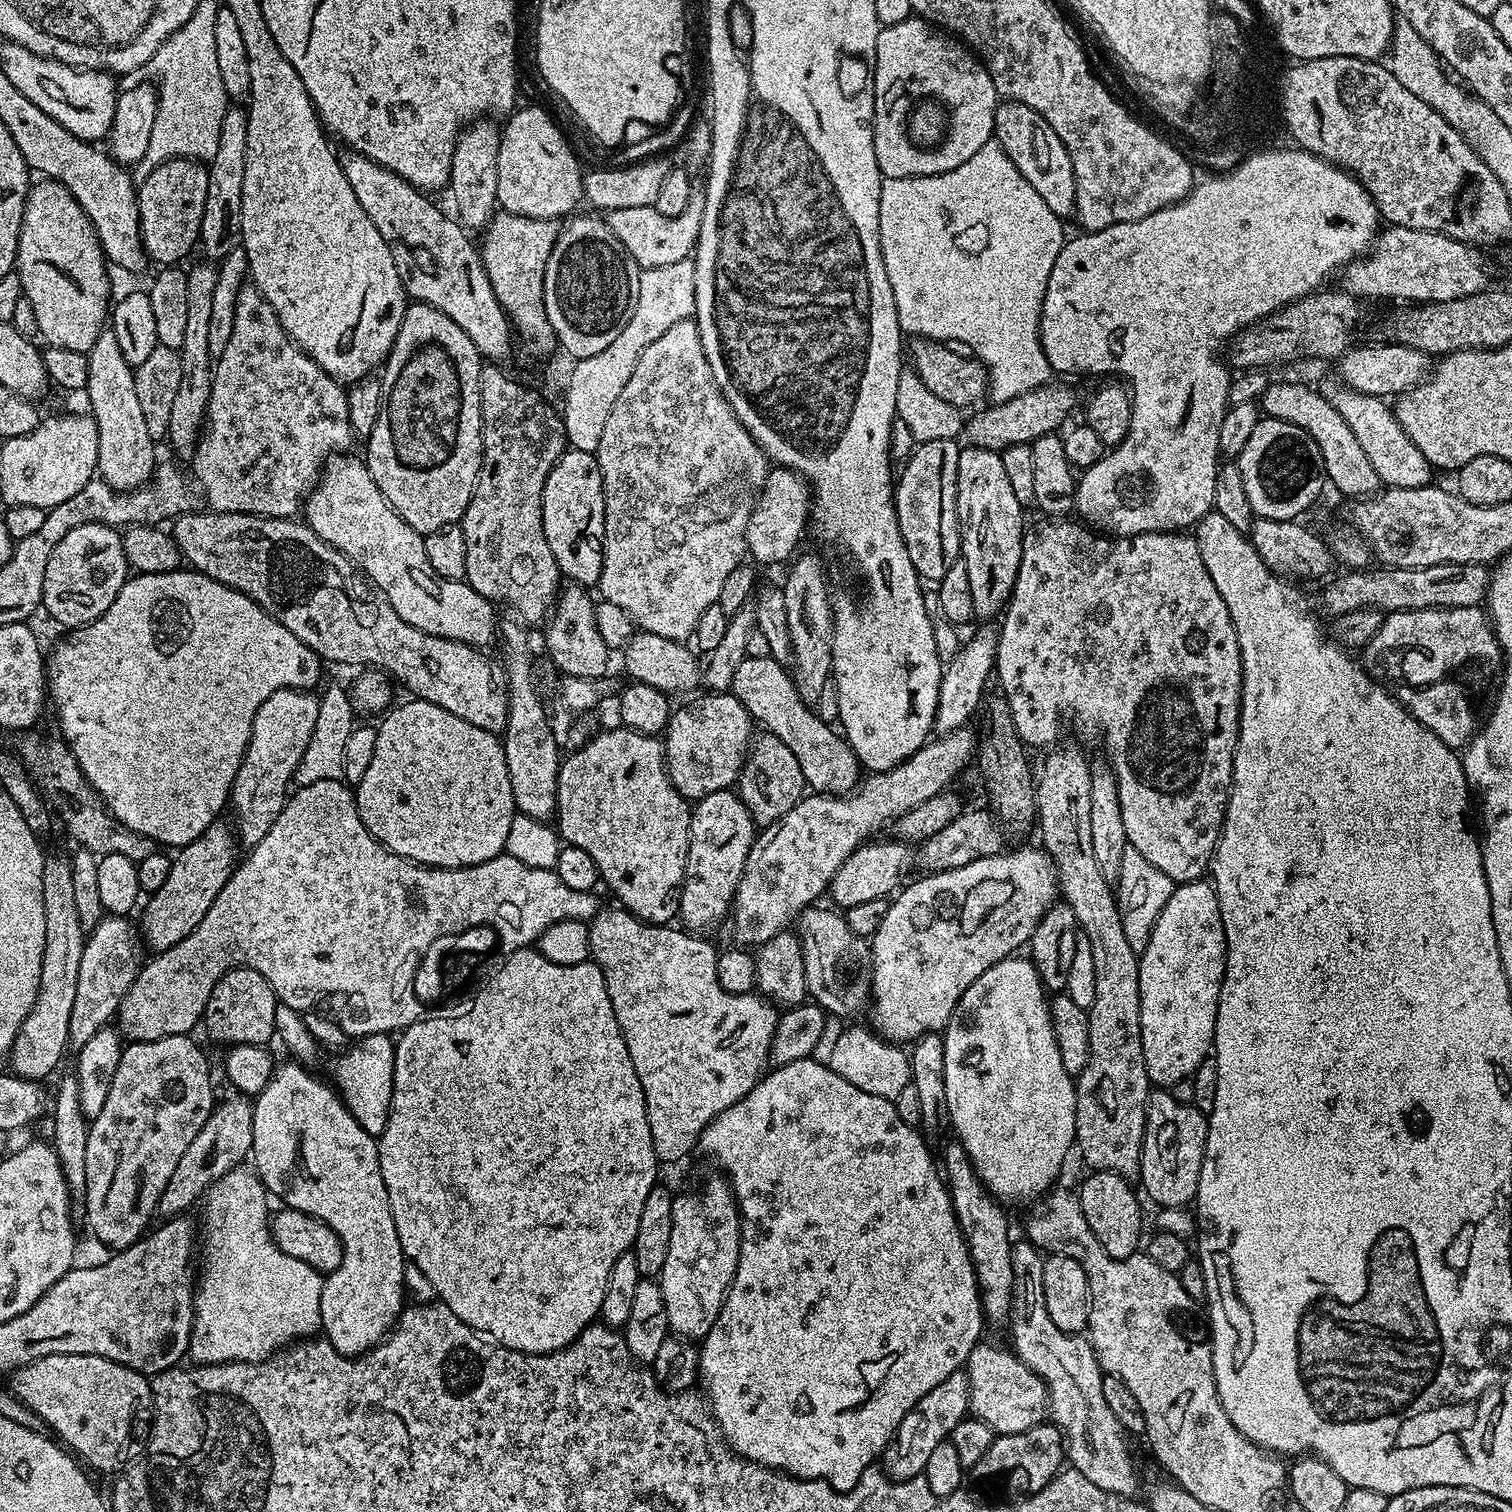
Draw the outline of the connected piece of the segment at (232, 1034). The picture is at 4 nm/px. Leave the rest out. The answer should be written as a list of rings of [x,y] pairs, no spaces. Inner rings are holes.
[[[232,968],[214,986],[210,998],[204,1007],[202,1028],[208,1031],[212,1040],[217,1040],[223,1046],[233,1044],[267,1045],[268,1039],[273,1039],[275,1033],[274,1014],[278,1005],[270,982],[258,970],[253,968]]]

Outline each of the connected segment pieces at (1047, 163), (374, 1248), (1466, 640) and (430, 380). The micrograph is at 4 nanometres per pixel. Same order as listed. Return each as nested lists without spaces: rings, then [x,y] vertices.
[[[1005,99],[997,103],[994,126],[995,140],[1002,146],[1002,150],[1006,150],[1010,162],[1018,166],[1022,178],[1026,178],[1026,182],[1030,182],[1030,186],[1034,186],[1034,190],[1042,194],[1042,202],[1046,202],[1046,206],[1050,206],[1050,210],[1054,210],[1056,216],[1071,217],[1076,211],[1074,166],[1070,162],[1066,146],[1062,146],[1050,122],[1046,122],[1042,114],[1038,114],[1021,100]]]
[[[289,1063],[281,1068],[279,1065],[273,1071],[272,1081],[255,1097],[252,1105],[254,1142],[250,1160],[265,1189],[275,1199],[277,1196],[283,1207],[317,1216],[338,1234],[344,1247],[344,1257],[338,1270],[324,1276],[320,1327],[326,1339],[343,1356],[360,1356],[368,1349],[375,1348],[391,1333],[406,1307],[406,1257],[402,1242],[398,1242],[398,1230],[394,1226],[386,1182],[382,1182],[382,1170],[378,1162],[380,1146],[377,1137],[367,1133],[355,1120],[339,1091],[328,1080],[319,1080],[314,1073],[307,1072],[309,1069],[303,1063]]]
[[[1483,607],[1423,608],[1409,612],[1390,612],[1385,615],[1378,634],[1362,649],[1364,671],[1381,684],[1415,720],[1422,722],[1446,746],[1453,750],[1468,747],[1478,731],[1476,707],[1488,687],[1502,672],[1502,653],[1496,632]]]
[[[419,302],[409,303],[406,314],[402,318],[402,326],[398,326],[398,338],[394,338],[394,346],[390,350],[387,360],[382,365],[381,386],[381,408],[373,432],[366,439],[368,445],[368,456],[366,463],[374,482],[378,482],[378,490],[390,502],[390,506],[402,519],[411,526],[415,532],[427,534],[437,532],[443,528],[450,528],[459,525],[464,519],[464,512],[470,506],[470,498],[476,489],[476,483],[480,477],[480,467],[482,466],[482,454],[484,453],[484,423],[480,413],[480,365],[482,357],[480,352],[470,342],[466,330],[454,322],[454,318],[446,318],[442,310],[438,310],[429,304]]]

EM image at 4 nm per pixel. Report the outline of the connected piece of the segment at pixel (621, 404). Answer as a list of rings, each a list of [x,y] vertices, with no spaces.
[[[695,319],[683,320],[662,338],[650,342],[640,351],[638,366],[634,366],[634,374],[630,374],[630,382],[622,386],[622,394],[618,394],[618,402],[614,402],[614,410],[610,410],[610,418],[606,418],[606,430],[602,430],[602,442],[598,446],[596,460],[600,463],[604,479],[604,501],[606,502],[606,526],[604,527],[604,561],[598,591],[603,599],[615,606],[620,606],[632,620],[637,629],[654,634],[662,634],[662,638],[687,641],[695,633],[698,618],[706,611],[706,606],[717,603],[722,594],[722,582],[730,575],[734,566],[745,563],[748,552],[748,539],[745,538],[748,524],[746,516],[750,516],[750,502],[756,502],[760,492],[758,486],[764,486],[770,471],[770,461],[758,442],[752,440],[751,434],[738,422],[732,407],[714,382],[710,362],[706,360],[706,350],[702,350],[700,334],[696,329]]]

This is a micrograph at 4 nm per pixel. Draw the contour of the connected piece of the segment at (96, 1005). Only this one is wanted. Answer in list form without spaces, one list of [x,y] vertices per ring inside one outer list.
[[[105,915],[87,933],[82,950],[82,966],[78,966],[78,991],[74,993],[74,1010],[70,1010],[70,1034],[68,1035],[69,1049],[78,1050],[98,1034],[100,1028],[109,1023],[108,1020],[117,1015],[120,1003],[126,998],[130,986],[136,975],[140,973],[142,959],[140,960],[140,948],[142,949],[142,936],[135,923],[131,919],[122,916]]]

